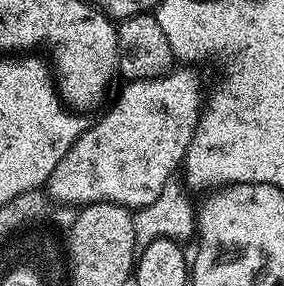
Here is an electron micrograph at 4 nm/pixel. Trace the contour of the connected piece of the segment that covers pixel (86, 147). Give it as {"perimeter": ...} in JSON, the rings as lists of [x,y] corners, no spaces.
{"perimeter":[[[177,67],[159,79],[139,79],[122,84],[121,94],[114,99],[113,106],[109,110],[106,108],[90,129],[82,128],[78,132],[67,155],[63,155],[55,171],[51,171],[47,182],[48,196],[54,202],[57,200],[56,204],[61,207],[84,207],[106,201],[136,211],[154,204],[167,179],[182,168],[185,152],[201,118],[203,89],[201,93],[201,85],[189,69],[192,68]]]}

